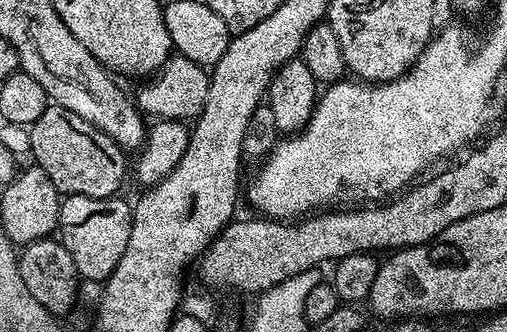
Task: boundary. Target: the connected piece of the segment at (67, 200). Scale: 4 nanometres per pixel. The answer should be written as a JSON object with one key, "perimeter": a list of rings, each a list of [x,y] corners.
{"perimeter":[[[72,194],[62,198],[57,233],[83,279],[91,278],[97,284],[105,283],[116,264],[120,264],[120,256],[124,256],[124,248],[128,248],[128,236],[133,227],[131,203],[126,203],[122,196],[93,198]]]}

